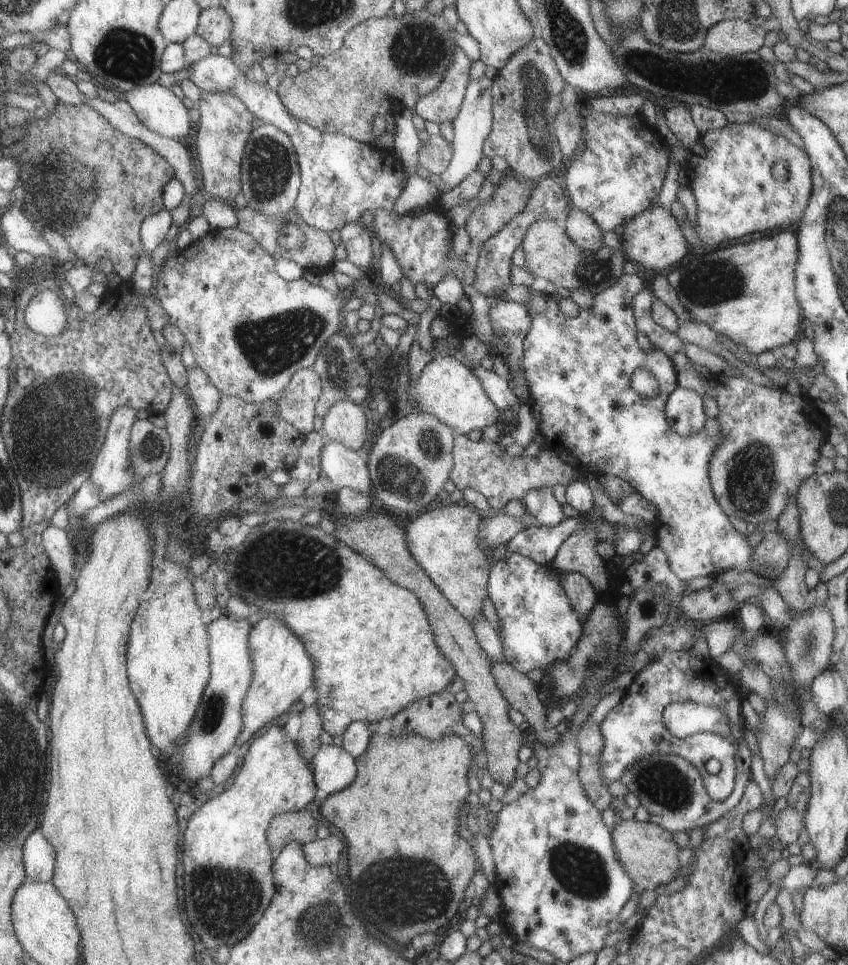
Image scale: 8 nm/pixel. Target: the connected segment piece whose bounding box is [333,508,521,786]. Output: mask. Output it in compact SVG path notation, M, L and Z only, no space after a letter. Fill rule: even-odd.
M381 508L369 512L366 517L341 517L334 522L336 528L333 535L357 554L376 565L377 570L381 570L389 578L389 582L393 582L417 596L417 600L421 603L421 608L427 616L435 646L449 660L454 674L463 680L463 690L473 703L474 711L480 718L483 747L486 754L486 769L494 782L507 786L514 782L515 768L519 764L517 752L521 746L521 728L516 727L509 720L508 702L495 686L495 680L491 674L491 661L477 642L472 622L469 622L465 616L461 616L447 602L445 596L427 578L427 574L421 570L420 566L417 566L417 562L413 560L413 556L409 554L409 550L405 546L403 529L395 526L393 519L389 517L389 514Z

